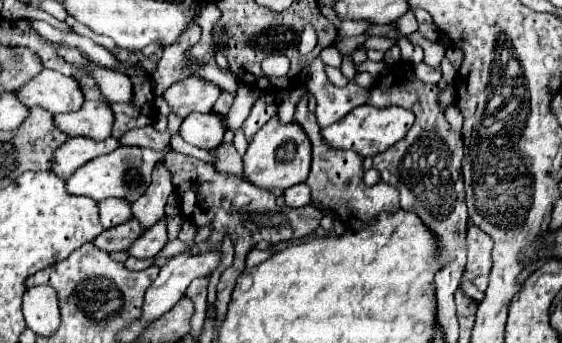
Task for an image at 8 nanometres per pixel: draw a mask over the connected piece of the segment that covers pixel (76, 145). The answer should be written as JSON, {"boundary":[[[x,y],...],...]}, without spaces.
{"boundary":[[[69,138],[65,144],[61,144],[61,148],[57,148],[57,154],[53,154],[51,170],[59,178],[67,180],[77,168],[81,168],[89,160],[101,154],[109,154],[119,146],[119,140],[115,138],[107,138],[103,142],[95,142],[91,138]]]}

